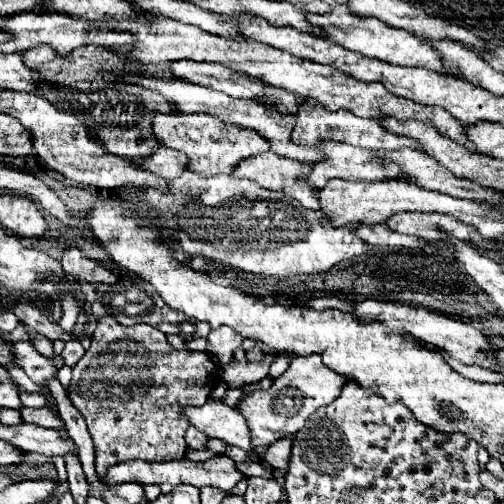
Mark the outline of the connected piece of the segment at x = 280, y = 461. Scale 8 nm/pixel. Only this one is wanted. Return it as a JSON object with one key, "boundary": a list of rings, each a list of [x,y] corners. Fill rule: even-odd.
{"boundary":[[[278,439],[274,441],[274,445],[268,445],[262,459],[274,467],[274,469],[280,469],[280,471],[286,471],[288,467],[288,461],[290,461],[290,447],[292,447],[292,439]]]}

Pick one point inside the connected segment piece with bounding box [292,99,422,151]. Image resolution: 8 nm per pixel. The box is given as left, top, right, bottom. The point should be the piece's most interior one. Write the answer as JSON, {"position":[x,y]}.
{"position":[315,124]}

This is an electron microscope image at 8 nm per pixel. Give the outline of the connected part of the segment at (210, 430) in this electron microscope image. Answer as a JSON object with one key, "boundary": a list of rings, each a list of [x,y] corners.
{"boundary":[[[210,397],[200,407],[186,407],[184,415],[192,427],[200,429],[208,437],[222,439],[228,445],[238,445],[248,453],[264,451],[264,449],[252,449],[246,419],[238,413],[236,407],[228,407],[222,401],[216,401]]]}

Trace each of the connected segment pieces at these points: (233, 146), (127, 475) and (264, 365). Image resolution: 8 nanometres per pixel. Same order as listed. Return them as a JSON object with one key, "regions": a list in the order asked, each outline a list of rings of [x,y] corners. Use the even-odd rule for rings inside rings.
{"regions":[[[[154,113],[154,135],[156,139],[172,149],[186,153],[189,159],[188,170],[203,177],[232,175],[242,159],[266,153],[270,143],[252,129],[242,129],[230,121],[218,121],[210,115],[182,115],[182,113]]],[[[218,455],[214,459],[208,459],[204,463],[194,463],[188,459],[174,459],[174,461],[160,461],[160,463],[148,463],[148,461],[124,461],[118,465],[112,465],[106,469],[104,475],[98,475],[98,481],[104,487],[116,487],[122,483],[138,483],[138,485],[158,485],[162,493],[170,493],[176,485],[188,483],[198,489],[202,487],[218,487],[226,493],[232,491],[232,487],[242,481],[244,475],[236,469],[234,461],[228,459],[226,455]]],[[[266,355],[260,361],[236,361],[232,359],[222,367],[222,379],[232,389],[240,389],[246,383],[256,383],[264,379],[270,371],[270,365],[274,363],[274,355]]]]}

